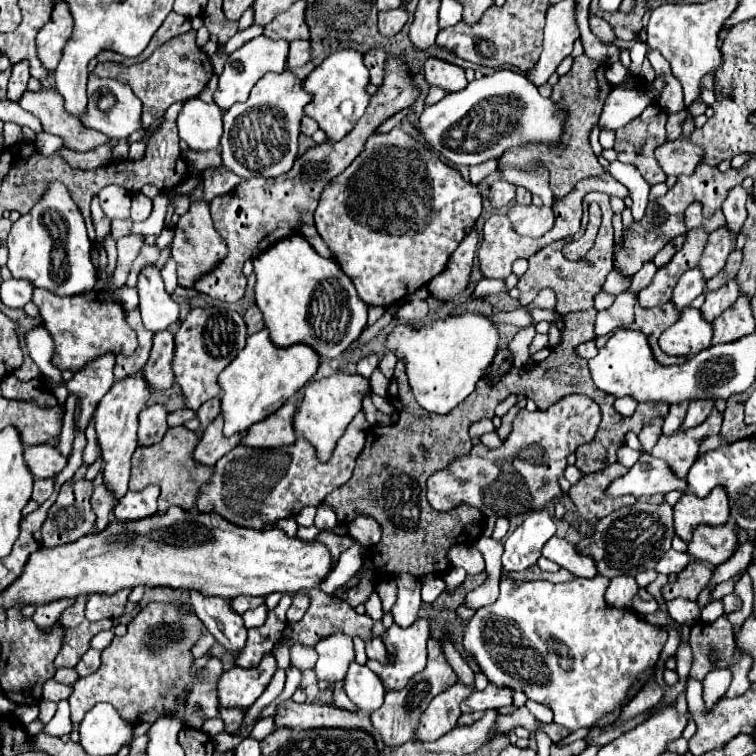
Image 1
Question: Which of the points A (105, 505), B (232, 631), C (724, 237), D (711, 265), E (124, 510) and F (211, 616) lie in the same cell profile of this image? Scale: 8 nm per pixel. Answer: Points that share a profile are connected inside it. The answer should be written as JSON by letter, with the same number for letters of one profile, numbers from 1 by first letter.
{"A":1,"B":2,"C":3,"D":3,"E":4,"F":2}

